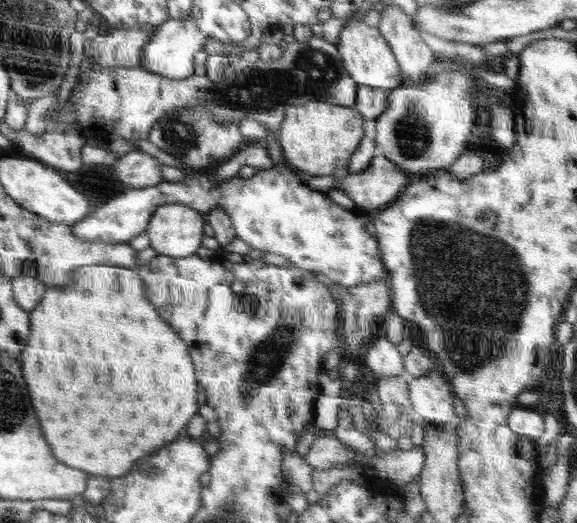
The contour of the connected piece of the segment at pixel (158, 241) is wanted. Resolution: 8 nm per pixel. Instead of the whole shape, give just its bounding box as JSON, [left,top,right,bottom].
[145,203,207,258]

